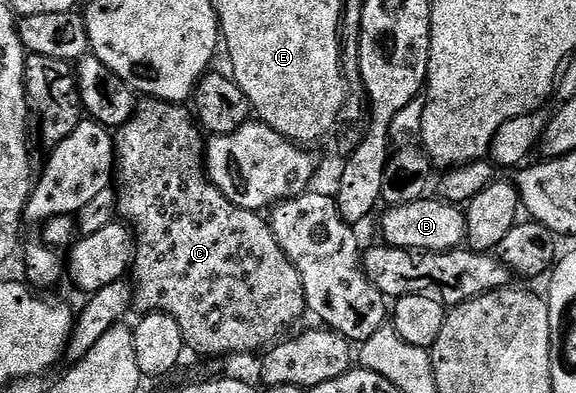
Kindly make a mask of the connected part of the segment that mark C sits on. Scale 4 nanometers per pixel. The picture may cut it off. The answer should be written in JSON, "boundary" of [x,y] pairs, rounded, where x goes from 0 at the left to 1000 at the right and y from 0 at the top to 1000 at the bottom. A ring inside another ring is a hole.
{"boundary":[[[262,247],[252,249],[247,260],[234,275],[234,282],[226,295],[222,313],[212,316],[208,326],[200,336],[198,351],[201,356],[201,422],[200,433],[205,438],[205,466],[208,455],[208,476],[205,473],[205,547],[210,560],[220,562],[226,570],[227,585],[233,590],[233,646],[229,651],[229,677],[226,682],[226,710],[233,723],[233,771],[240,784],[245,781],[245,794],[262,796],[266,791],[280,791],[283,802],[293,802],[302,807],[302,817],[309,817],[309,837],[316,837],[316,858],[319,860],[321,885],[328,896],[342,893],[347,903],[424,903],[429,893],[446,893],[446,898],[457,896],[460,885],[467,878],[477,875],[481,865],[495,850],[491,847],[498,832],[507,832],[521,809],[530,807],[531,784],[528,766],[524,707],[519,705],[517,684],[507,672],[491,641],[490,628],[484,623],[483,613],[477,608],[477,598],[472,590],[467,560],[460,555],[457,545],[446,542],[443,537],[429,537],[420,532],[413,522],[406,522],[398,506],[389,499],[387,491],[380,486],[378,478],[370,471],[366,461],[361,458],[361,440],[354,420],[354,389],[358,382],[358,354],[351,341],[351,326],[337,300],[335,285],[332,280],[325,282],[325,270],[309,262],[290,262],[285,252],[266,252]]]}

